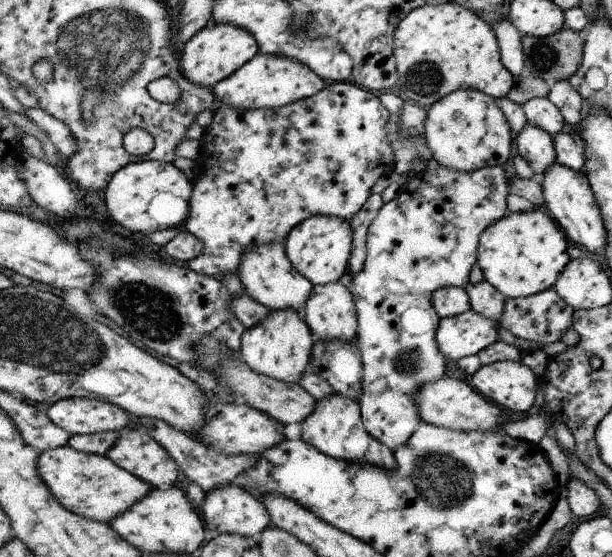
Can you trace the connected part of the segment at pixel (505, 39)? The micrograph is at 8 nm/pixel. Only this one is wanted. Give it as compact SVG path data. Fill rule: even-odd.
M509 17L498 19L491 27L497 35L497 40L500 44L501 60L506 69L514 77L526 74L521 47L522 36L518 29L514 27Z

